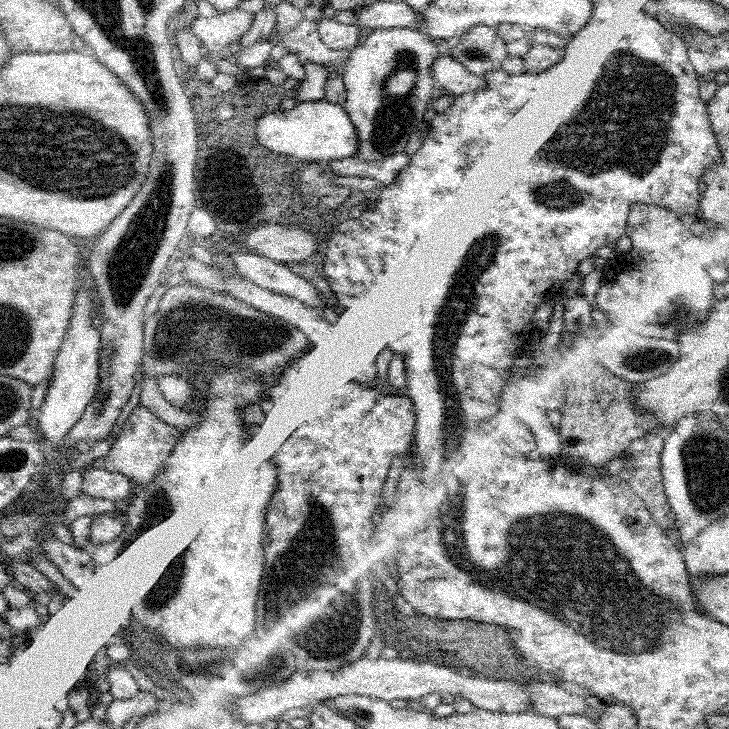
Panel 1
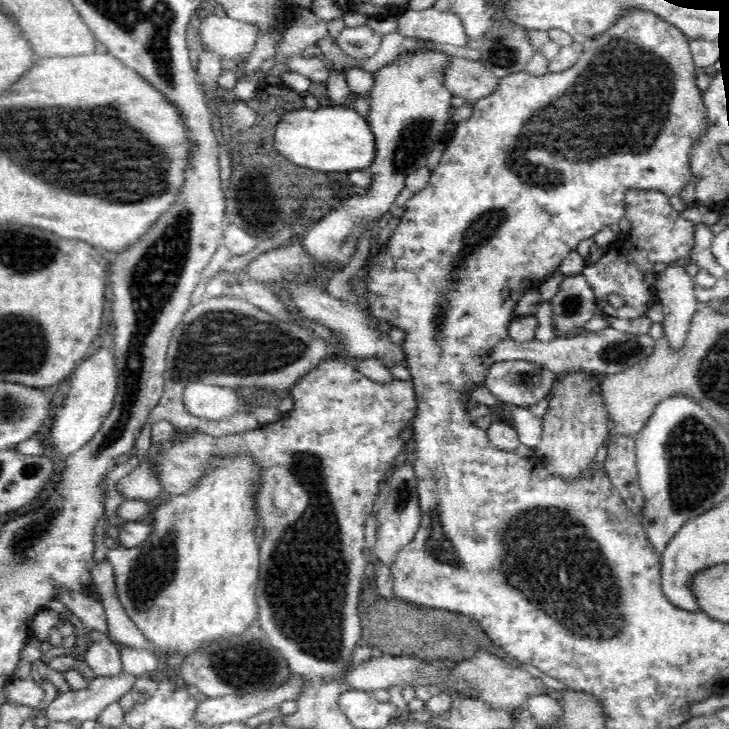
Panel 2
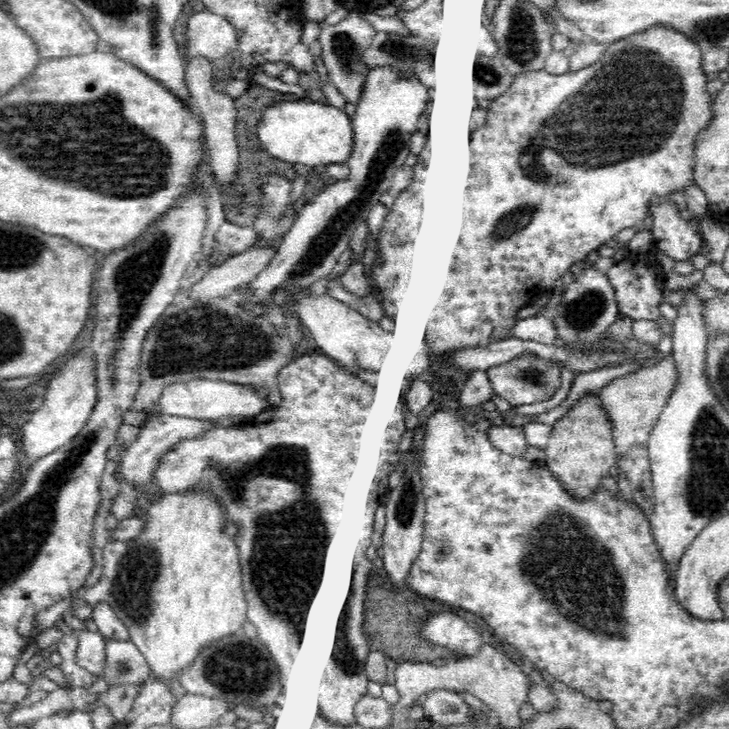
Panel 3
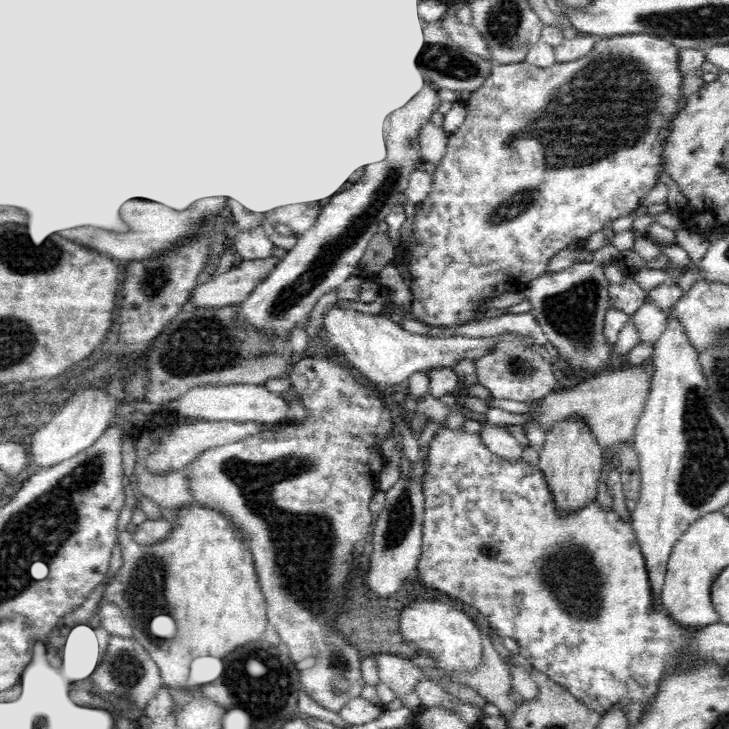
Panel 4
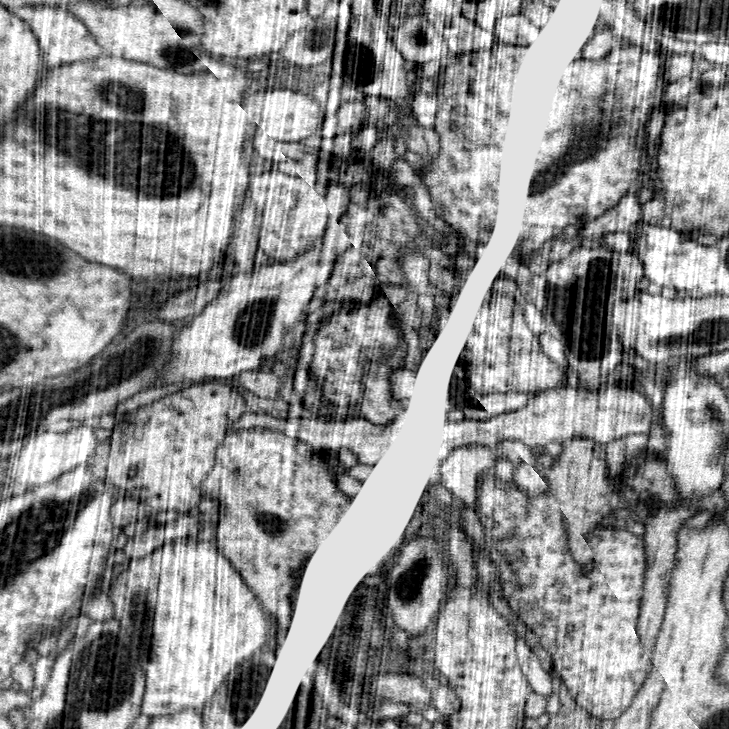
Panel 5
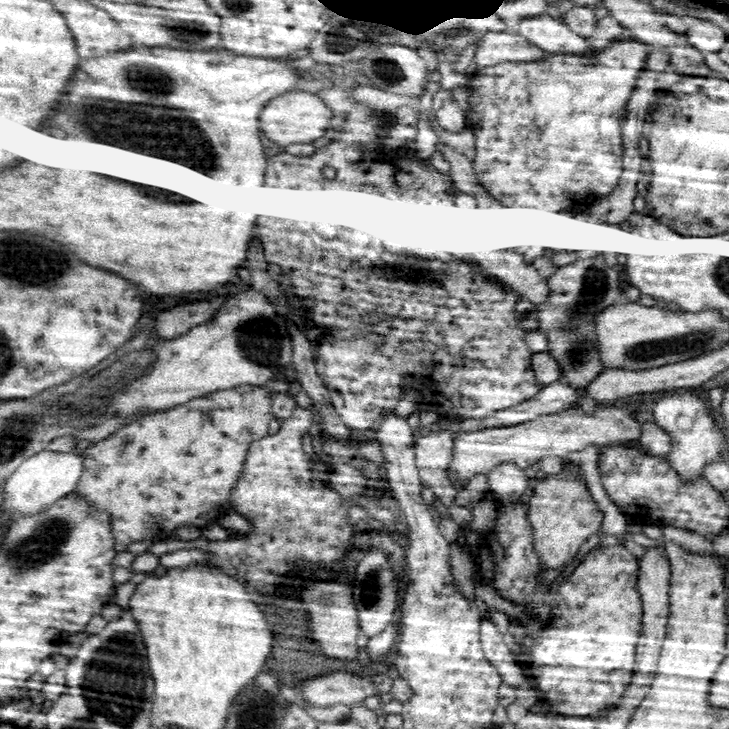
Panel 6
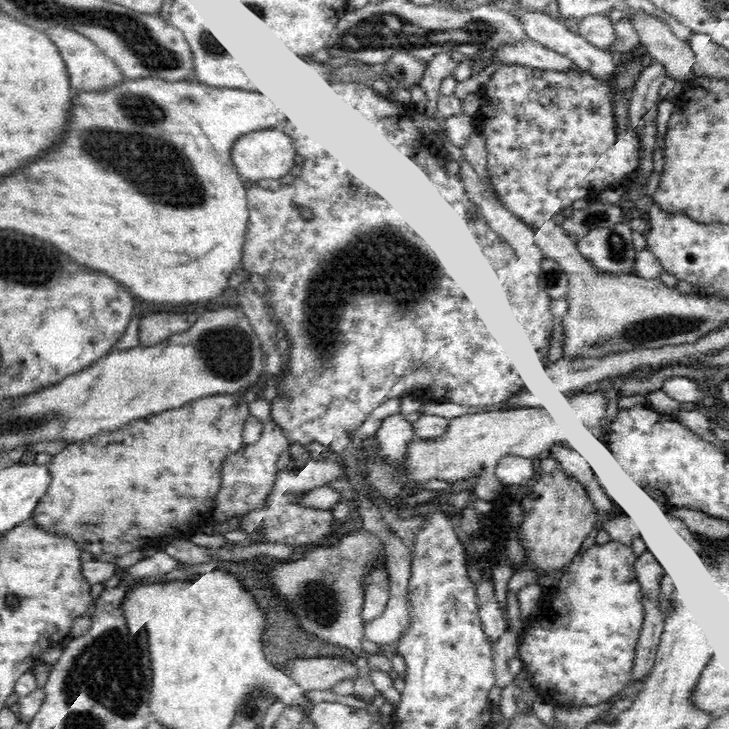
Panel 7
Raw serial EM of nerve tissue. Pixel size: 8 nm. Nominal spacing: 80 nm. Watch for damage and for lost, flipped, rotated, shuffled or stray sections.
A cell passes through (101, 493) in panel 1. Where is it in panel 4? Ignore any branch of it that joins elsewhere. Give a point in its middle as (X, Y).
(183, 446)

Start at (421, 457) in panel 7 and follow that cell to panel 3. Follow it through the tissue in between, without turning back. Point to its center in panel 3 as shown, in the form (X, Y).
(635, 403)

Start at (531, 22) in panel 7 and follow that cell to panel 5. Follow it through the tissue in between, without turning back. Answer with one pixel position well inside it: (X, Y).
(513, 30)

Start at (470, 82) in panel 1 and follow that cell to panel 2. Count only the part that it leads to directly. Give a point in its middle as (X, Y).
(465, 78)

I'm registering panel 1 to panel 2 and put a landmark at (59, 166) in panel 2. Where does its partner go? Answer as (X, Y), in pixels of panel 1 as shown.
(41, 161)

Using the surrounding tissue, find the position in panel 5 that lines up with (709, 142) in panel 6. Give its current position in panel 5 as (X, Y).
(713, 153)

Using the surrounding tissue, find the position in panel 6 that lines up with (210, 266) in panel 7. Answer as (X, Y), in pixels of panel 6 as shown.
(226, 259)

